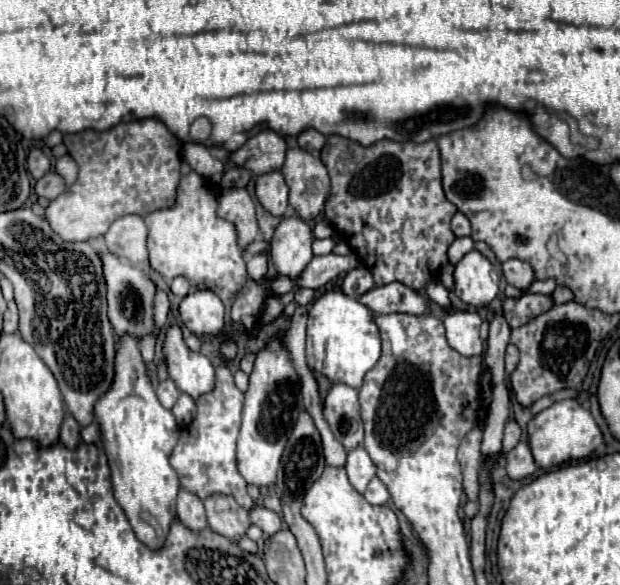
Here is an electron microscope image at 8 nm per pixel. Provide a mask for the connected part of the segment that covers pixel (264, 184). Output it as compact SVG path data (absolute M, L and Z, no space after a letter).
M280 171L264 173L256 179L256 197L266 211L284 217L288 209L288 185Z

